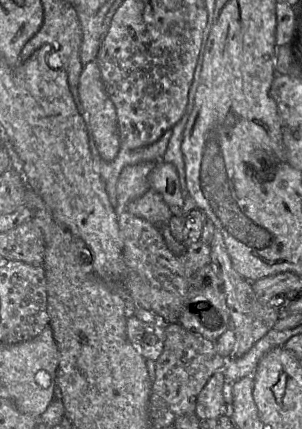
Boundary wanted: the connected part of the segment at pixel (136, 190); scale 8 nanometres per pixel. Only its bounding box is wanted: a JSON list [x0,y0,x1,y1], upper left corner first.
[115,162,156,217]

